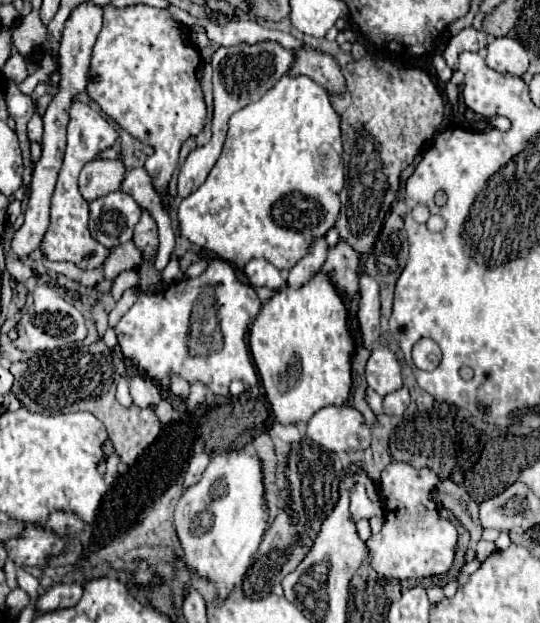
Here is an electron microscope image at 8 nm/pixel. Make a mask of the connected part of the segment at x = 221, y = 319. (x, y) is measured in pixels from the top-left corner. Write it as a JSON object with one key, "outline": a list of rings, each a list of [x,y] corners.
{"outline":[[[214,258],[208,260],[208,268],[196,278],[186,278],[182,282],[170,284],[170,288],[166,288],[164,292],[140,294],[134,306],[120,318],[114,330],[118,334],[118,344],[124,356],[128,356],[148,376],[156,378],[162,386],[170,386],[168,372],[174,370],[188,382],[202,382],[214,394],[226,396],[232,380],[242,380],[248,386],[258,382],[246,346],[246,332],[248,332],[248,324],[260,312],[260,306],[262,304],[256,292],[248,284],[242,284],[236,278],[234,266],[222,258]]]}

